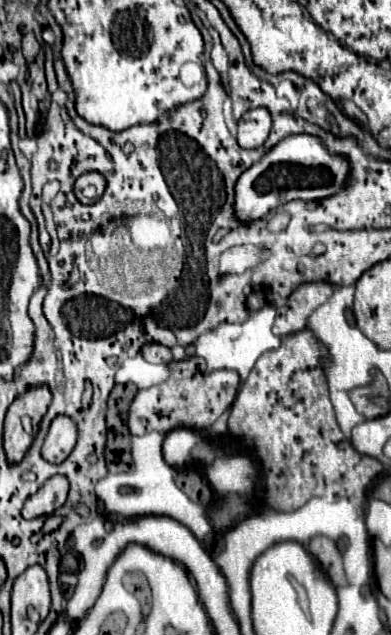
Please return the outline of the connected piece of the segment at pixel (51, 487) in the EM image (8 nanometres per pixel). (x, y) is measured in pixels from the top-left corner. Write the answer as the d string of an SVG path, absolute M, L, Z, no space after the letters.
M55 475L45 481L45 485L31 495L25 505L23 505L23 517L25 519L35 519L35 517L45 517L57 511L69 493L69 481L63 475Z

